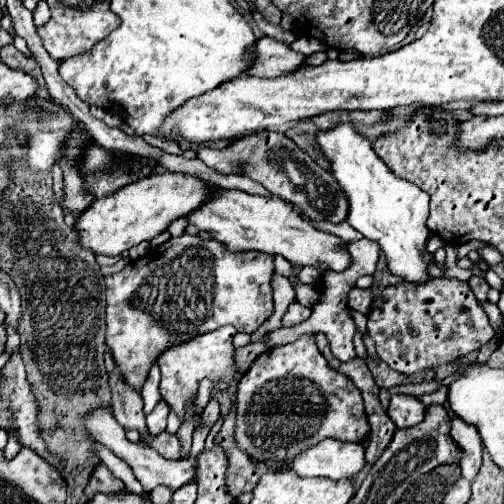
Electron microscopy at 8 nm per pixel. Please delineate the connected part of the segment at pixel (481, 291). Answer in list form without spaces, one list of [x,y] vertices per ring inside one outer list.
[[[472,276],[470,280],[468,280],[468,286],[470,286],[470,290],[474,292],[474,296],[476,296],[476,300],[478,302],[486,302],[486,294],[488,294],[488,290],[490,290],[490,286],[488,286],[488,282],[482,278],[482,276]]]

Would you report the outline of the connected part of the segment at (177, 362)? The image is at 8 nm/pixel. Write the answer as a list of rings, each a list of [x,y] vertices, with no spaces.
[[[222,326],[218,330],[212,330],[208,334],[200,334],[184,344],[176,344],[168,350],[164,350],[164,354],[160,354],[160,358],[156,360],[160,370],[162,370],[162,380],[160,380],[160,394],[162,400],[166,400],[178,414],[178,418],[184,420],[184,408],[188,406],[188,402],[192,402],[196,398],[196,390],[198,390],[198,382],[202,378],[210,378],[214,382],[214,390],[212,396],[218,398],[220,402],[220,416],[222,420],[226,418],[228,410],[230,410],[230,396],[228,390],[220,390],[218,382],[224,378],[226,384],[232,382],[232,378],[236,376],[236,366],[234,366],[234,346],[232,346],[232,336],[236,334],[236,328],[232,326]]]

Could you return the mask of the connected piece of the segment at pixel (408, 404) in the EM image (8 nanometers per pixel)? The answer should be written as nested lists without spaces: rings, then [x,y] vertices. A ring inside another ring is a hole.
[[[394,394],[386,412],[390,420],[396,424],[396,428],[410,428],[424,420],[426,406],[422,406],[422,402],[414,396]]]

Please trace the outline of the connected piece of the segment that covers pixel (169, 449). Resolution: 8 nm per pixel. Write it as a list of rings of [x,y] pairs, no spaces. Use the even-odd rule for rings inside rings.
[[[162,432],[160,436],[152,436],[146,438],[146,442],[150,442],[150,446],[166,459],[179,460],[182,459],[181,447],[176,434],[168,434]]]

